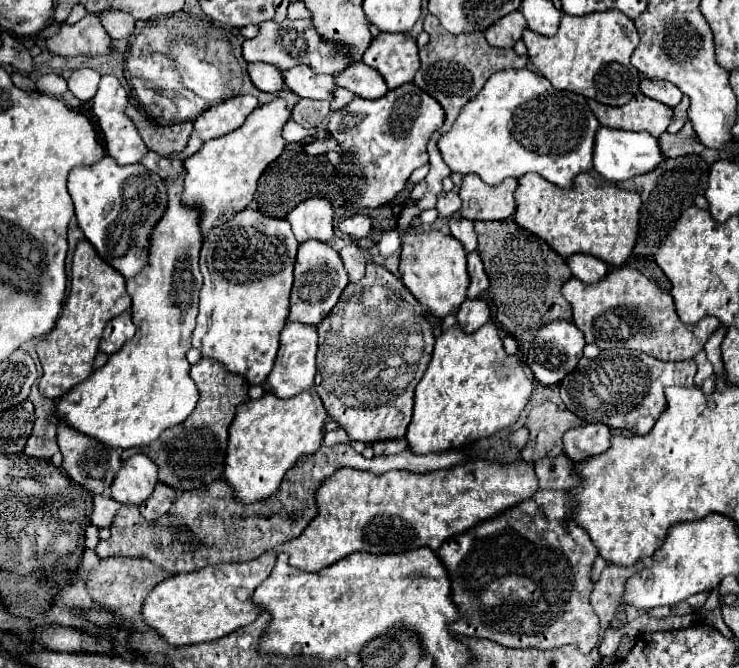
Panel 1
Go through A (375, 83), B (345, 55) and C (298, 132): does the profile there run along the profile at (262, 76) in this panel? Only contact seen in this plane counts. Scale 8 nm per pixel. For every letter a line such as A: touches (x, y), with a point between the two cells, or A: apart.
A: apart
B: touches (266, 63)
C: apart

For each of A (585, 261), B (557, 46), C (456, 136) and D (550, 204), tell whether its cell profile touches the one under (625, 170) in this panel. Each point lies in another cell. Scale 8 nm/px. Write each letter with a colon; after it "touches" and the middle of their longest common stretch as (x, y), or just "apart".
A: apart
B: apart
C: touches (592, 146)
D: touches (606, 179)

